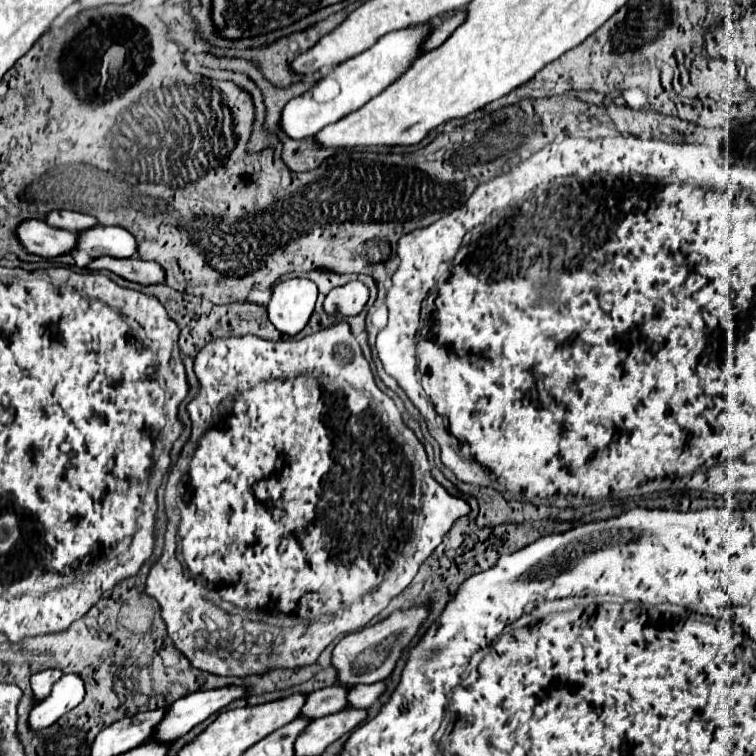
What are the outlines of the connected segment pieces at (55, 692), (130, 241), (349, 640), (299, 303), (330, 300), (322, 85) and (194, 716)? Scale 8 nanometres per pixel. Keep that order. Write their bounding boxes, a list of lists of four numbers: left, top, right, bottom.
[[28,675,84,731],[78,225,136,259],[332,605,430,687],[266,279,318,335],[324,281,370,317],[280,23,430,139],[150,687,246,743]]

